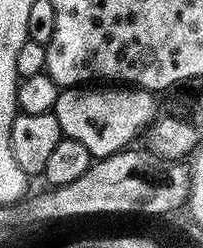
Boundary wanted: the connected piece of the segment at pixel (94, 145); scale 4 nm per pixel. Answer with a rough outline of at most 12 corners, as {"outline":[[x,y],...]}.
{"outline":[[134,86],[60,91],[64,137],[93,158],[124,151],[156,119]]}

